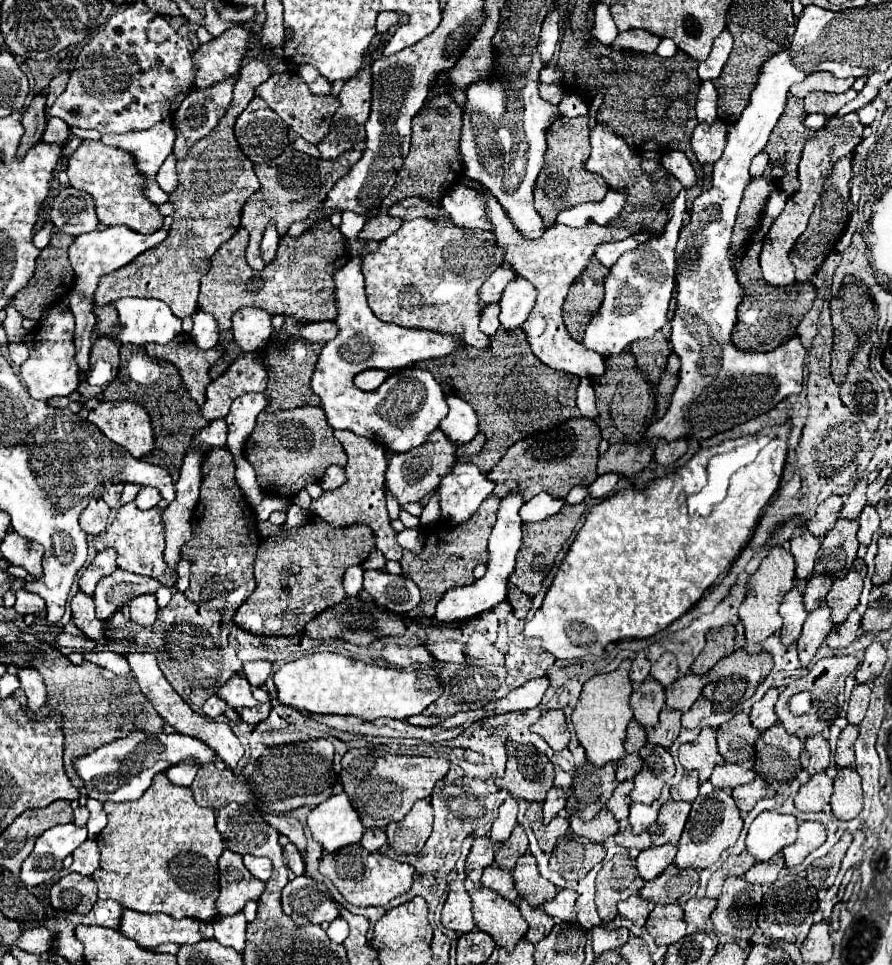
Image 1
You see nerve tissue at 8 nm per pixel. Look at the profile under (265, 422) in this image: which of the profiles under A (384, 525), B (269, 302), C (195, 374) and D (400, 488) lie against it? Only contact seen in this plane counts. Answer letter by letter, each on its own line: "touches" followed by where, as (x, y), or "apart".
A: touches (342, 446)
B: apart
C: apart
D: apart

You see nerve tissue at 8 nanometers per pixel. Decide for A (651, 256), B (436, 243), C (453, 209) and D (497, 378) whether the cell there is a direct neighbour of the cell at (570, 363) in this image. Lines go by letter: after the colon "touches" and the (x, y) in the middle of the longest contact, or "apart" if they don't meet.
A: touches (669, 216)
B: touches (497, 245)
C: touches (483, 203)
D: touches (542, 361)

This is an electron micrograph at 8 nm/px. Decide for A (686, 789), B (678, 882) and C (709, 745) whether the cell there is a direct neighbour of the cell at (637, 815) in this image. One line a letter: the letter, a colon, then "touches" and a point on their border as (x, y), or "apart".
A: apart
B: apart
C: apart

